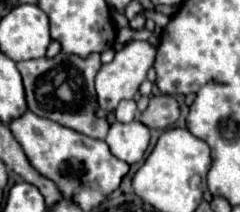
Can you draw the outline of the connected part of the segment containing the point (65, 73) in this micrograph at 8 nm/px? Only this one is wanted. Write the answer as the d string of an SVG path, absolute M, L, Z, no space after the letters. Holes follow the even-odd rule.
M58 54L56 58L38 58L38 60L18 62L16 66L18 66L22 80L24 80L28 108L36 116L58 122L60 126L72 128L88 138L98 138L98 140L106 138L110 124L108 124L106 116L96 114L98 102L96 102L96 92L94 92L94 76L102 66L100 54L92 54L92 56L88 56L88 60L80 60L78 56ZM64 84L68 88L60 88ZM68 90L74 90L74 98L70 98L70 100L66 98Z

